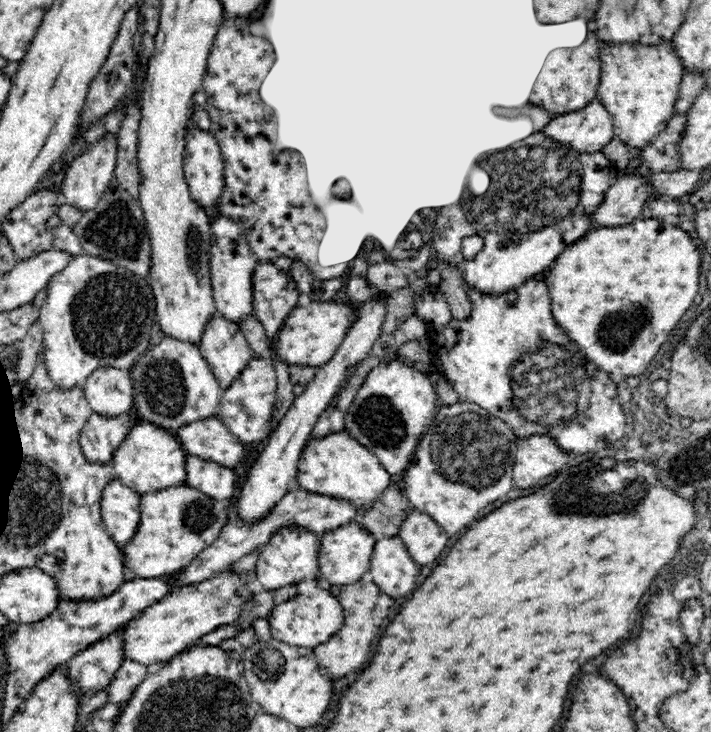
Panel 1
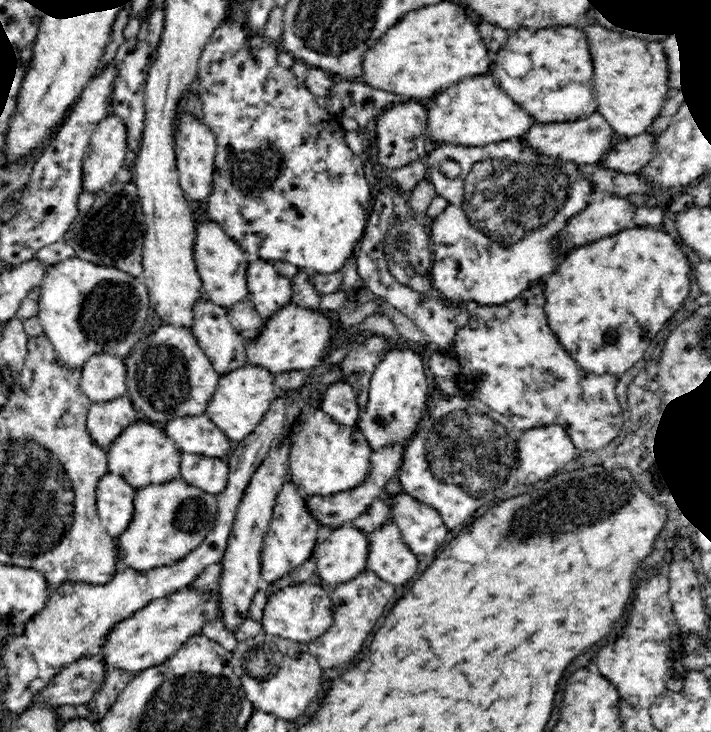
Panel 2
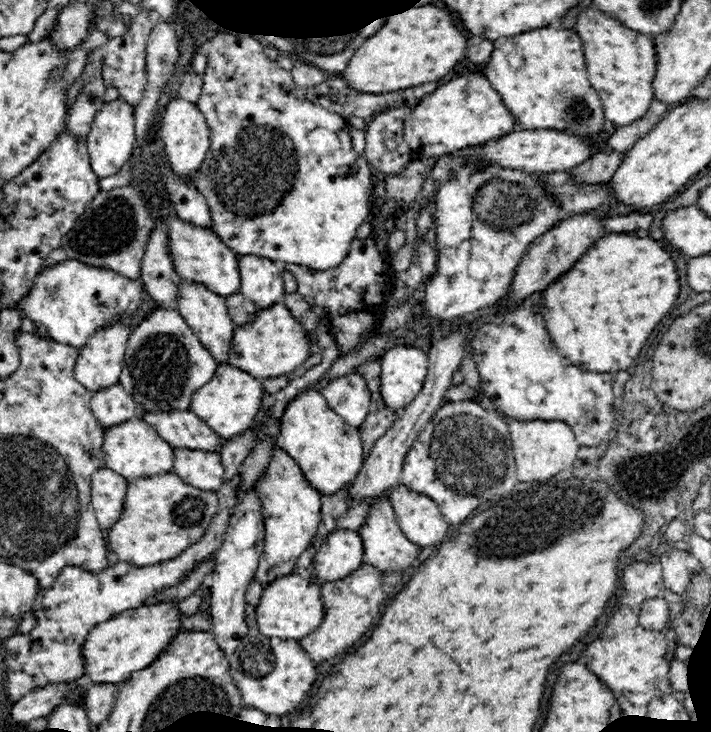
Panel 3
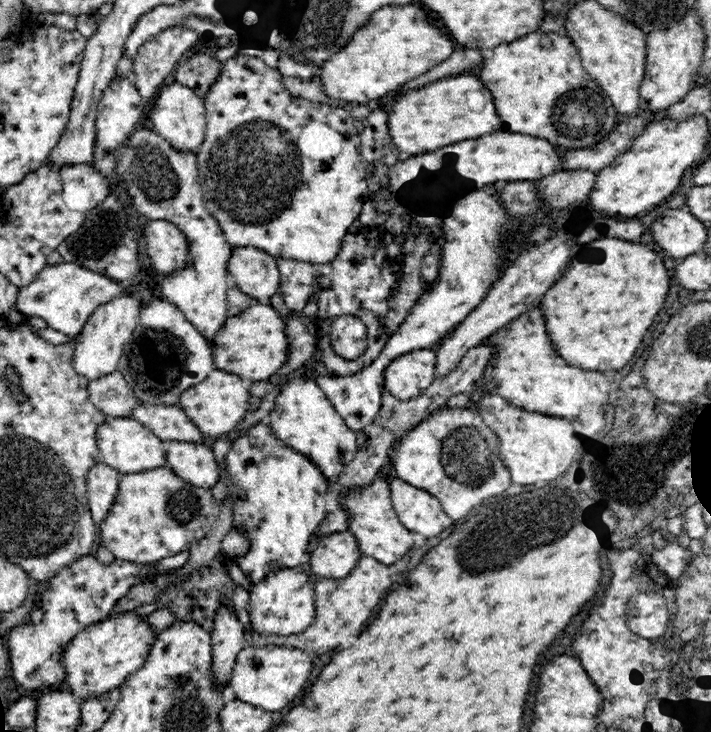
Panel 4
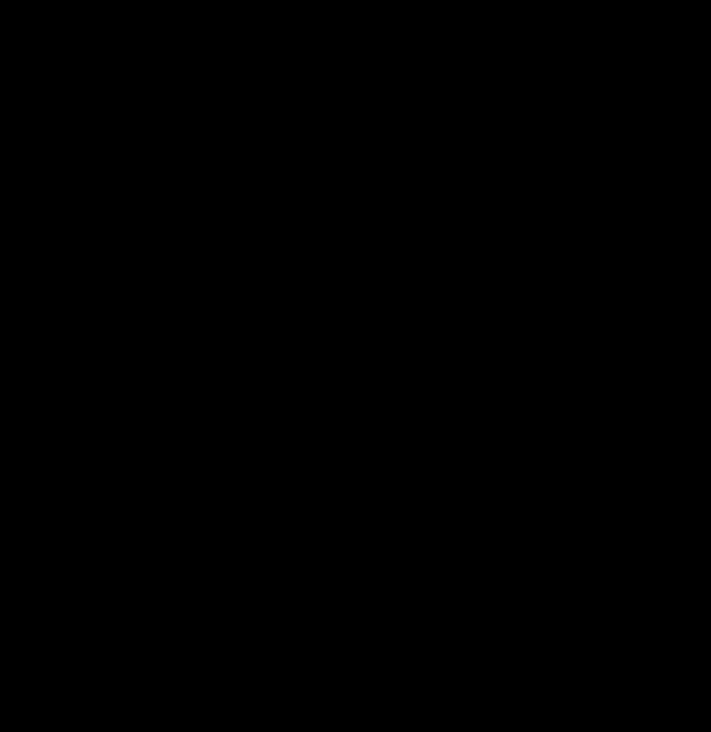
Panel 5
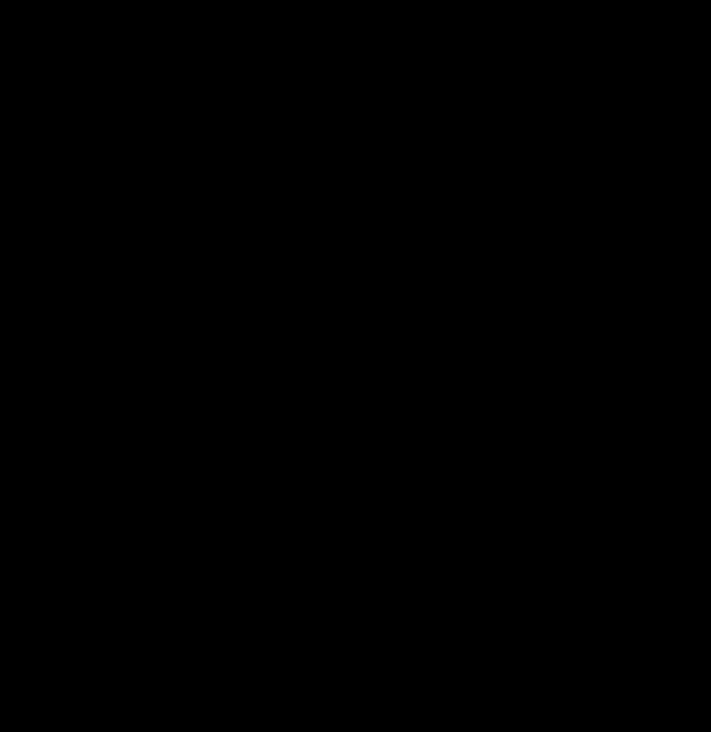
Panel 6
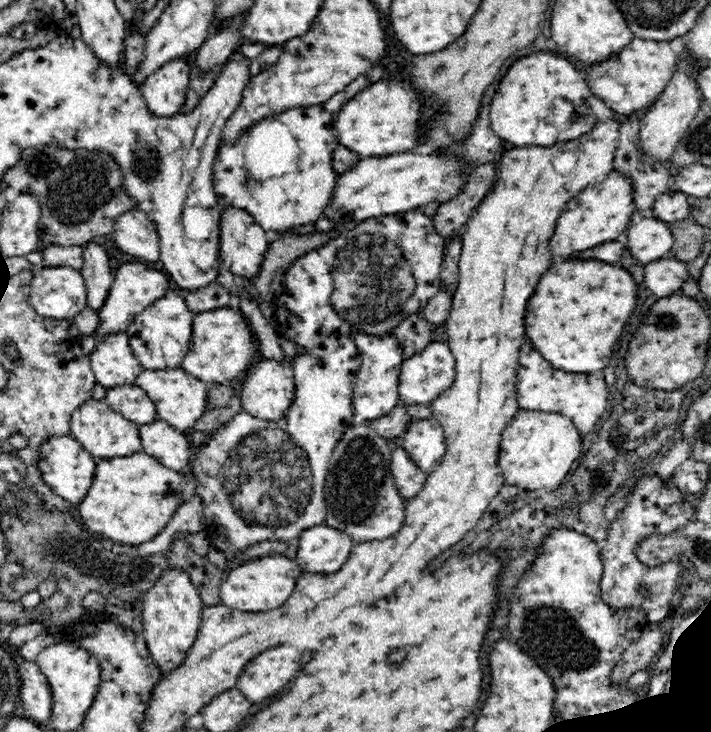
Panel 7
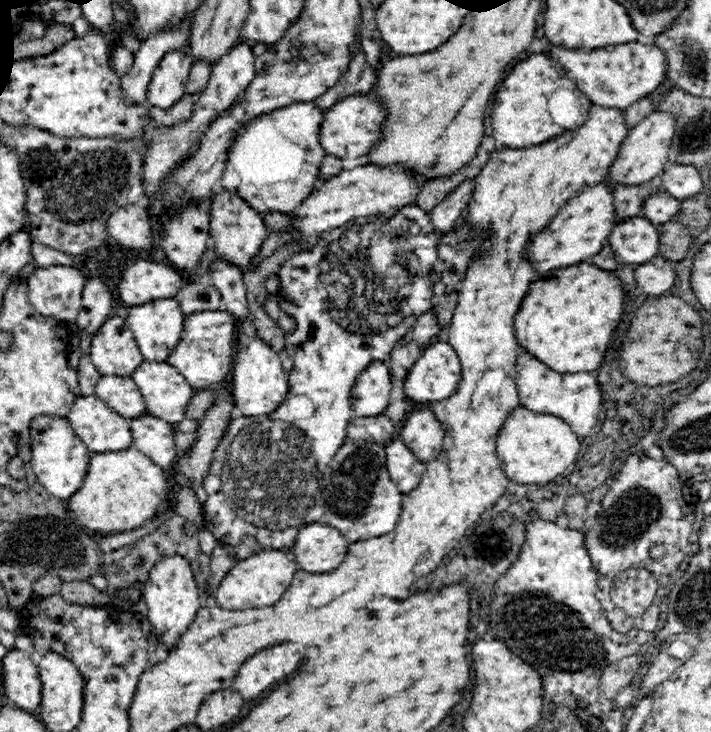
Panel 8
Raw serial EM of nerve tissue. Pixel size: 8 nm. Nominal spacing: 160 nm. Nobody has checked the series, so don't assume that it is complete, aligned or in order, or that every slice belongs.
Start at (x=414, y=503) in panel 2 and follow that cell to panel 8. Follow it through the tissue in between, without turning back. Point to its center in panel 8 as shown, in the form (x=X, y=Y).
(x=406, y=470)

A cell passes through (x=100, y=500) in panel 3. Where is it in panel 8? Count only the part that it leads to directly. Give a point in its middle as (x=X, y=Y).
(x=60, y=459)

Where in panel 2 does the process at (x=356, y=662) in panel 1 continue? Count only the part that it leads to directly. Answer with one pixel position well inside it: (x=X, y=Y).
(x=356, y=606)

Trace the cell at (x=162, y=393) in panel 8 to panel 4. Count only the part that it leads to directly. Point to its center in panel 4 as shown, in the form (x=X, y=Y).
(x=217, y=407)

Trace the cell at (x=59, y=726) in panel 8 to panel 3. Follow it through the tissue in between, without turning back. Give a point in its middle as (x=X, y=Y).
(x=134, y=640)

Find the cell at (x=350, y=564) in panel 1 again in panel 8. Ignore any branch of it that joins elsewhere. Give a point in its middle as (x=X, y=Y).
(x=318, y=549)

